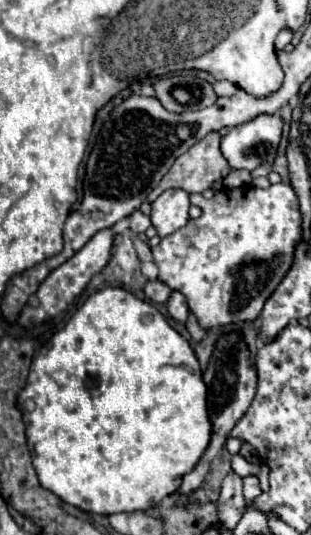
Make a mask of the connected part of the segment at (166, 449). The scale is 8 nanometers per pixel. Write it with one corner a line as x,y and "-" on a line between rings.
106,287
88,297
88,301
72,315
72,319
40,349
30,365
28,385
18,395
18,405
24,413
28,447
32,453
32,463
38,473
38,479
44,489
56,493
64,503
74,505
88,513
114,515
114,513
132,513
140,509
150,509
158,505
166,495
172,495
182,485
182,477
194,469
206,445
210,443
212,423
206,407
206,385
202,381
202,371
190,343
168,325
166,317
146,301
140,301
122,287

